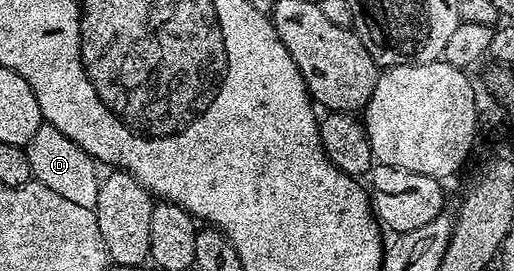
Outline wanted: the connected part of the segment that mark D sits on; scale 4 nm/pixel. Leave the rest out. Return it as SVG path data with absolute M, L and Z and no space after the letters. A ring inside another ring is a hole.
M44 122L40 128L36 130L36 134L32 136L32 140L24 148L28 156L29 164L32 167L33 179L41 183L42 186L52 189L62 199L66 199L77 204L82 208L94 210L97 207L99 200L99 184L100 174L97 174L97 163L90 154L80 149L76 143L70 138L64 136L62 132L54 125Z

